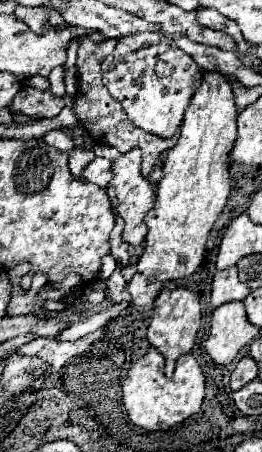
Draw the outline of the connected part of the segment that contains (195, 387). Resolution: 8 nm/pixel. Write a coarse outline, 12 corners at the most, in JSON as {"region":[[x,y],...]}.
{"region":[[150,348],[122,400],[144,430],[168,430],[200,410],[204,374],[192,354],[172,378]]}

